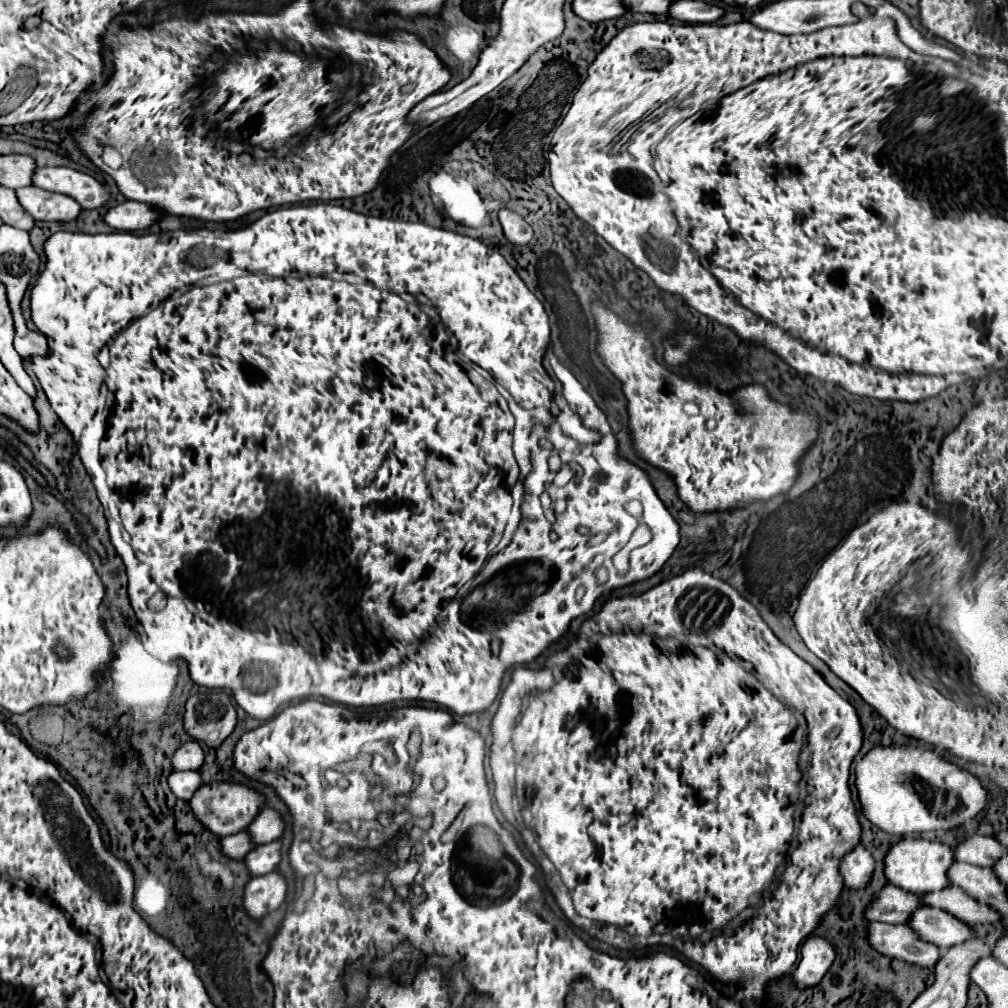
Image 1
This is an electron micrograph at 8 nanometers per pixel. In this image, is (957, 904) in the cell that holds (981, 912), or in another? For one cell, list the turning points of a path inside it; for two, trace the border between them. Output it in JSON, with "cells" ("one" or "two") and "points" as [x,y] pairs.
{"cells":"one","points":[[969,912]]}

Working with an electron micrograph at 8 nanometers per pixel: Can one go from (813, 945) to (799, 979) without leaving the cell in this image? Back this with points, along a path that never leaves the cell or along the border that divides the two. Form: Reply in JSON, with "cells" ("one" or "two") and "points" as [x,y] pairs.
{"cells":"one","points":[[809,962]]}

